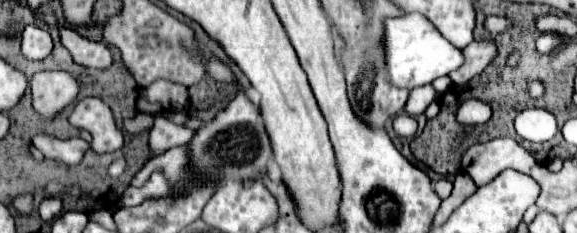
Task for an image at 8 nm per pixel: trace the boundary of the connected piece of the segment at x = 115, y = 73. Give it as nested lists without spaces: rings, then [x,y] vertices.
[[[112,48],[114,62],[110,68],[102,70],[100,74],[92,74],[96,78],[96,84],[92,88],[82,88],[82,94],[86,96],[98,96],[104,104],[110,106],[114,118],[122,122],[124,118],[130,118],[136,114],[136,92],[138,86],[130,72],[124,68],[120,54],[116,48]]]

